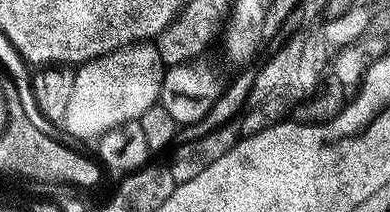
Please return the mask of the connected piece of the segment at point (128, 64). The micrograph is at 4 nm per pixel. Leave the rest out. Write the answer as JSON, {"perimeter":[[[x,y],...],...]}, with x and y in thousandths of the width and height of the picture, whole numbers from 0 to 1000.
{"perimeter":[[[349,203],[267,269],[226,288],[192,325],[197,396],[167,519],[159,604],[192,646],[249,656],[269,618],[323,571],[354,571],[408,472],[423,311],[405,226],[387,203]]]}

